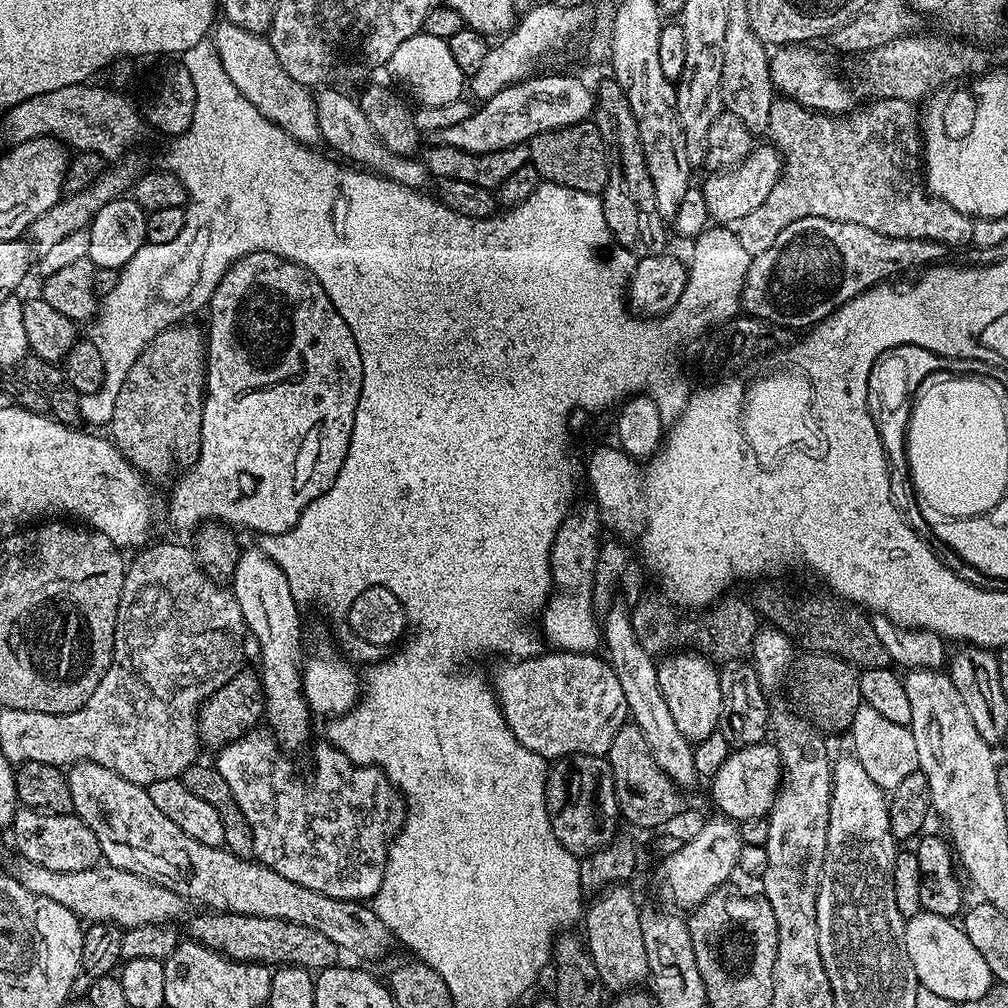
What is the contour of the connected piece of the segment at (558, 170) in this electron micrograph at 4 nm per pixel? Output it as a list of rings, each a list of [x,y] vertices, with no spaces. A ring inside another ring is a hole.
[[[591,119],[583,120],[581,124],[572,127],[544,131],[535,135],[527,145],[529,163],[538,170],[545,183],[582,190],[591,196],[600,196],[608,184],[610,149]]]

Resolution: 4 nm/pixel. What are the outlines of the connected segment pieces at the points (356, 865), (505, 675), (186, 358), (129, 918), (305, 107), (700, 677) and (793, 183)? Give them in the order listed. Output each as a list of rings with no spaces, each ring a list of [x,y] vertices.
[[[257,726],[242,738],[215,753],[214,767],[230,786],[238,810],[252,831],[253,857],[264,867],[314,890],[339,900],[371,901],[382,886],[388,861],[388,845],[404,824],[406,801],[396,785],[386,778],[383,768],[355,764],[334,745],[321,742],[312,752],[312,777],[308,784],[296,773],[289,753],[267,727]]]
[[[548,650],[538,656],[508,662],[496,676],[494,695],[500,705],[508,729],[518,738],[526,750],[545,758],[561,756],[602,756],[607,757],[614,742],[617,728],[629,719],[626,694],[622,694],[622,682],[614,674],[607,659],[586,652],[562,652]]]
[[[181,322],[172,325],[172,327],[162,330],[155,336],[146,346],[146,350],[142,350],[142,354],[134,362],[134,366],[130,366],[130,370],[126,374],[126,382],[122,382],[122,390],[118,390],[118,398],[114,398],[114,418],[110,425],[110,439],[116,445],[116,449],[128,459],[129,465],[133,469],[136,468],[145,477],[153,476],[156,480],[164,480],[167,476],[175,477],[179,468],[183,470],[191,469],[197,454],[200,453],[200,431],[202,430],[202,410],[204,409],[204,393],[206,391],[206,332],[203,327],[200,328],[196,322]]]
[[[16,858],[10,868],[10,874],[30,894],[42,894],[42,898],[51,898],[58,906],[66,906],[75,916],[84,922],[98,924],[116,924],[122,930],[147,924],[162,924],[175,921],[180,912],[182,898],[174,890],[161,884],[155,884],[144,876],[130,874],[126,870],[118,870],[111,866],[97,866],[63,872],[62,870],[46,870],[46,866],[38,866],[38,862],[30,862]]]
[[[220,22],[215,25],[210,41],[234,86],[267,120],[279,128],[285,128],[300,144],[316,146],[321,143],[313,93],[308,93],[311,91],[305,85],[294,82],[294,78],[282,70],[282,62],[278,62],[278,54],[274,54],[274,46],[267,35],[247,32],[242,30],[242,26]]]
[[[676,650],[665,655],[659,661],[656,673],[662,698],[666,698],[666,706],[670,706],[674,726],[682,730],[685,738],[695,742],[717,731],[722,710],[722,690],[717,665],[699,651],[684,651]]]
[[[902,98],[873,99],[871,103],[869,108],[857,107],[847,114],[829,114],[813,112],[802,107],[797,100],[773,99],[767,135],[772,136],[771,143],[784,160],[784,173],[780,175],[778,186],[774,186],[774,190],[766,196],[766,202],[735,225],[735,243],[740,244],[748,256],[770,250],[778,234],[782,234],[790,222],[798,222],[798,218],[854,222],[858,226],[866,226],[866,230],[878,230],[878,234],[886,234],[890,238],[933,240],[949,249],[972,244],[973,217],[963,216],[954,210],[952,204],[942,202],[926,187],[922,120],[917,105]]]

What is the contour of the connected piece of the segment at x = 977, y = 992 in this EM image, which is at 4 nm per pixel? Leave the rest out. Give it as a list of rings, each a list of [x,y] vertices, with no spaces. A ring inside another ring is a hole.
[[[921,911],[907,919],[904,937],[916,978],[921,987],[931,993],[939,994],[953,1004],[963,1004],[982,998],[995,984],[995,976],[987,965],[986,958],[971,945],[963,927],[953,919]]]

